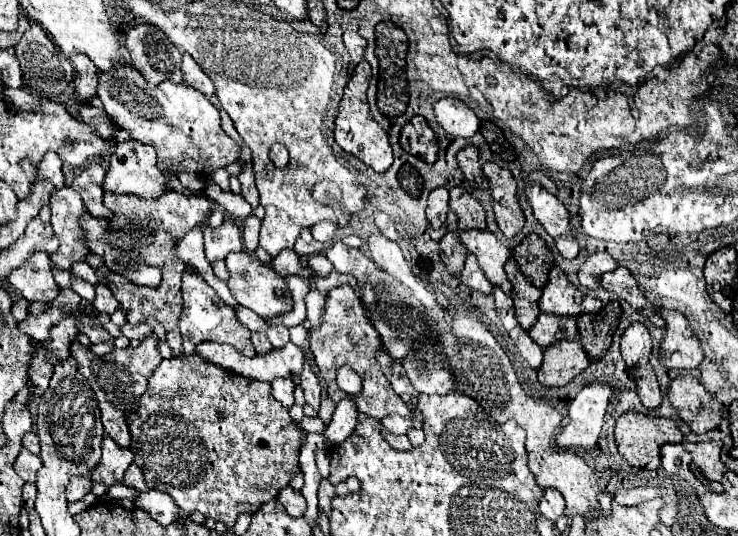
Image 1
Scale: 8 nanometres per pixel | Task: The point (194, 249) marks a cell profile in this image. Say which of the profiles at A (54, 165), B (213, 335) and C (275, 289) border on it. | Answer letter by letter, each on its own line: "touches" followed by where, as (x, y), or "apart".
A: apart
B: touches (212, 287)
C: touches (232, 293)

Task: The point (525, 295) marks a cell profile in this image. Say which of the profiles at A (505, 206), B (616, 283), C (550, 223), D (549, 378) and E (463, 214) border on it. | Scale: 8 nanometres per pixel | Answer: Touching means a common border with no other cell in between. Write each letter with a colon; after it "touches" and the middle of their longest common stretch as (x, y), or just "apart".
A: apart
B: apart
C: apart
D: apart
E: apart

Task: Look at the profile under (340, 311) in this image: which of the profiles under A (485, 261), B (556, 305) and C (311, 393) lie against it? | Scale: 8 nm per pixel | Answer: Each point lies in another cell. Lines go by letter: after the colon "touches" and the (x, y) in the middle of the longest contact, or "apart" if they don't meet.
A: apart
B: apart
C: touches (317, 373)

